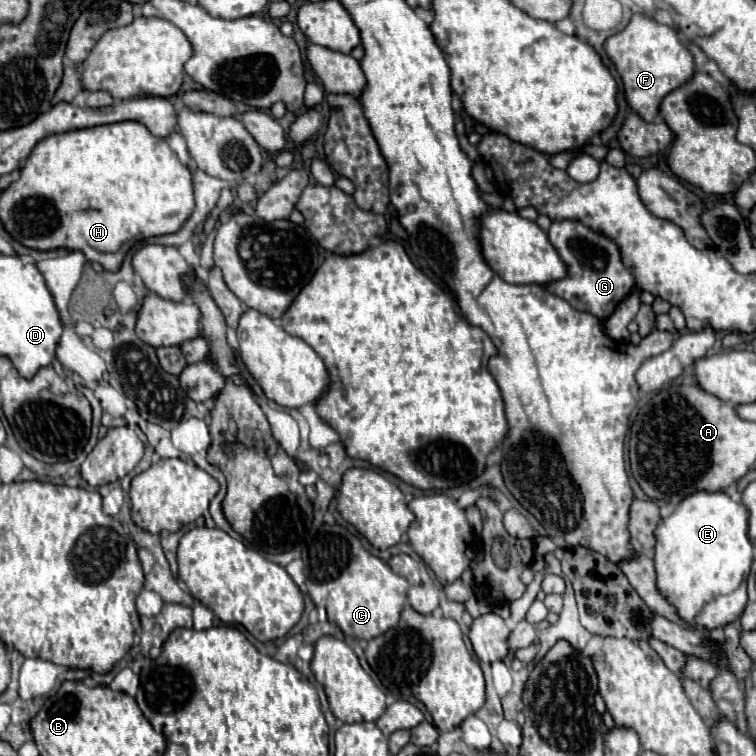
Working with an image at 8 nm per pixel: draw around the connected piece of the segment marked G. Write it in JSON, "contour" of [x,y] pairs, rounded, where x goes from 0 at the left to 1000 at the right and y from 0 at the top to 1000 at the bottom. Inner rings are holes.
{"contour":[[[762,291],[730,294],[725,304],[725,317],[749,347],[751,373],[728,373],[720,381],[728,389],[746,394],[759,410],[778,413],[794,423],[807,421],[815,405],[839,384],[836,360],[823,349],[817,325],[799,310],[791,310]]]}

